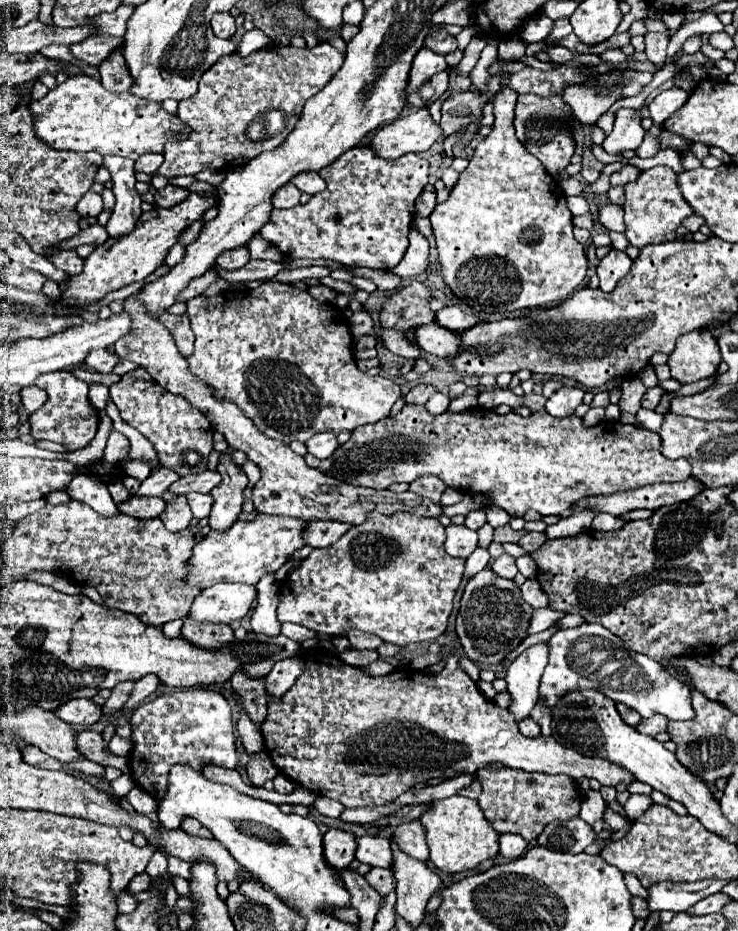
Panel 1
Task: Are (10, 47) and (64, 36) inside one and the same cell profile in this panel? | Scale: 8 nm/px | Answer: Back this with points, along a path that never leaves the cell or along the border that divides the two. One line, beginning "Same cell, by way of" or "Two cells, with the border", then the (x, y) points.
Same cell, by way of (20, 46)

